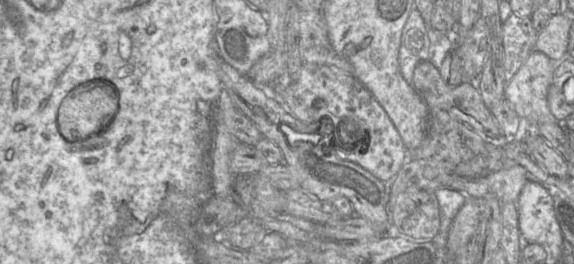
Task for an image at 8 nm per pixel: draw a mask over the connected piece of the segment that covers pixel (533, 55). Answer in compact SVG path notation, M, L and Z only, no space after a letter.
M533 49L525 62L506 84L504 99L512 106L520 120L526 125L558 123L550 112L547 102L548 88L554 83L554 61L541 51Z

